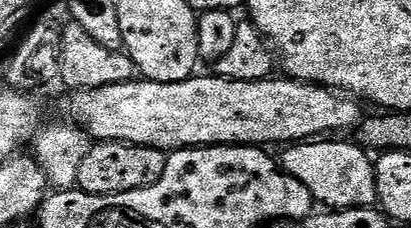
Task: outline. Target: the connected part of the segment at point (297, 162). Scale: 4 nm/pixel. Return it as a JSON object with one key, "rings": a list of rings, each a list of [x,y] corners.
{"rings":[[[307,139],[291,144],[280,156],[280,164],[288,175],[300,179],[314,196],[315,202],[334,211],[365,209],[378,205],[378,184],[374,174],[375,162],[361,144],[332,139]]]}

